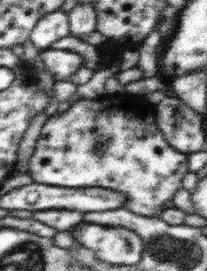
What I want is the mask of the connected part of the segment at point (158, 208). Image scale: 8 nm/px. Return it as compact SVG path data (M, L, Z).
M115 93L115 94L105 94L100 98L96 99L85 99L78 98L71 103L70 107L62 112L49 116L46 123L41 129L41 135L37 139L37 145L35 145L35 150L28 161L29 169L27 175L33 178L34 182L43 183L50 186L61 186L61 187L72 187L72 188L103 188L111 189L122 193L126 197L126 208L137 215L143 215L147 217L158 216L163 211L163 205L167 201L171 201L174 195L179 193L183 189L183 177L185 173L189 171L189 166L187 164L187 154L173 148L163 136L163 133L157 127L156 122L156 109L155 105L152 105L147 101L146 97L141 97L139 95L133 95L128 93Z

